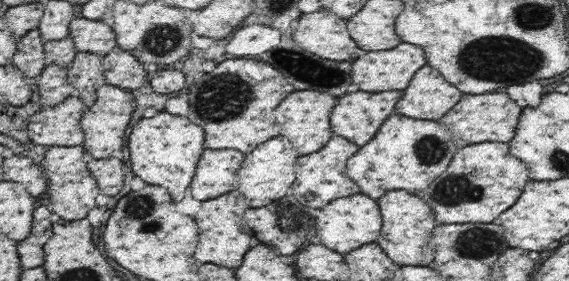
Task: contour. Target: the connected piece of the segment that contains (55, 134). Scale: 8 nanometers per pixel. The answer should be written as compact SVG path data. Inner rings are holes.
M77 94L53 107L33 113L28 122L28 133L37 145L75 146L84 141L80 125L86 107Z

